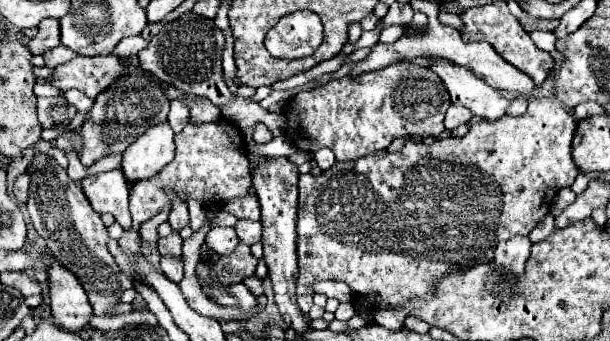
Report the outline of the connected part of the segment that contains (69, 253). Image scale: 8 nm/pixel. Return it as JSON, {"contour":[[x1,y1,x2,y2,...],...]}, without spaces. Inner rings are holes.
{"contour":[[35,155,29,165,31,193,27,201,27,211,37,233,47,241,47,249,55,259,59,259,83,285,93,307,93,315,107,315,107,311,119,305,119,295,131,289,131,279,119,271,115,257,107,251,107,227,101,215,91,209,81,187,67,177,67,171,51,161,47,155]]}

